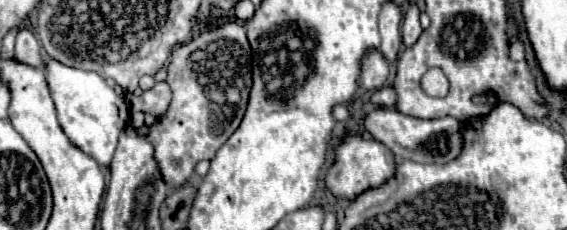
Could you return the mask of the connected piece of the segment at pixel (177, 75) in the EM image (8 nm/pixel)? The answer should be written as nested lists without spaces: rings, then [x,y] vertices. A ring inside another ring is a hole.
[[[238,20],[222,22],[190,42],[174,48],[166,66],[166,82],[172,88],[168,112],[150,126],[148,138],[156,148],[156,162],[168,186],[182,186],[200,160],[212,160],[216,150],[234,134],[246,112],[252,86],[252,52],[246,30]],[[208,90],[218,90],[218,102],[210,100]]]

